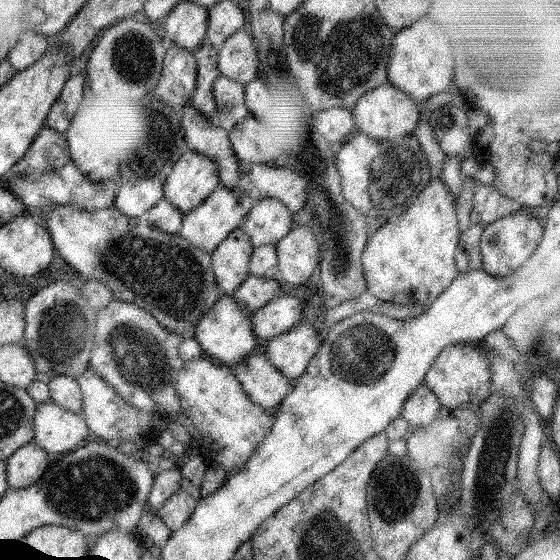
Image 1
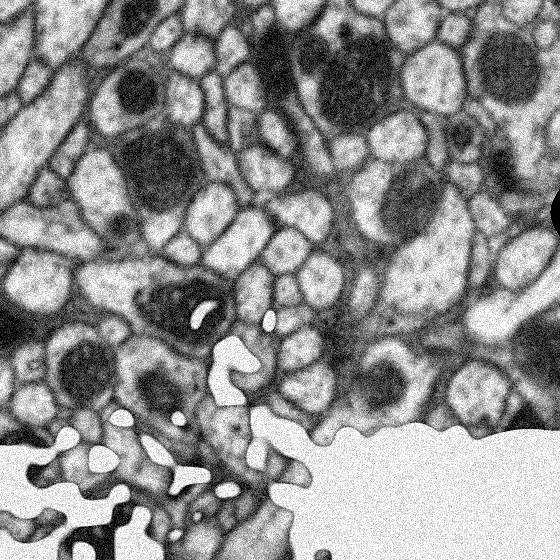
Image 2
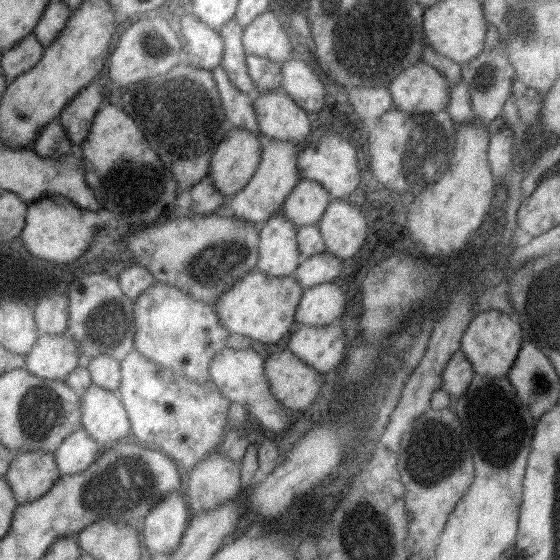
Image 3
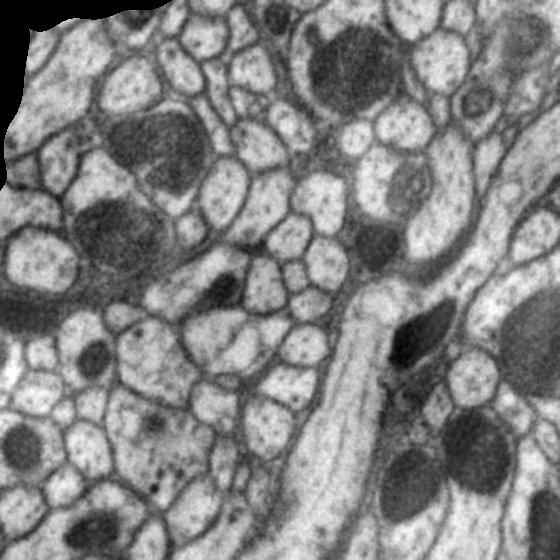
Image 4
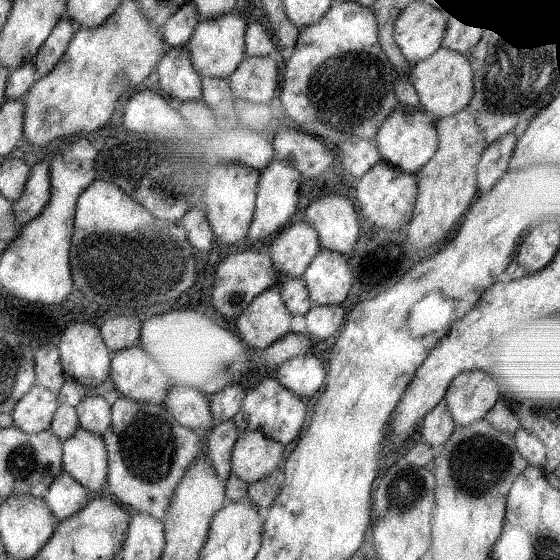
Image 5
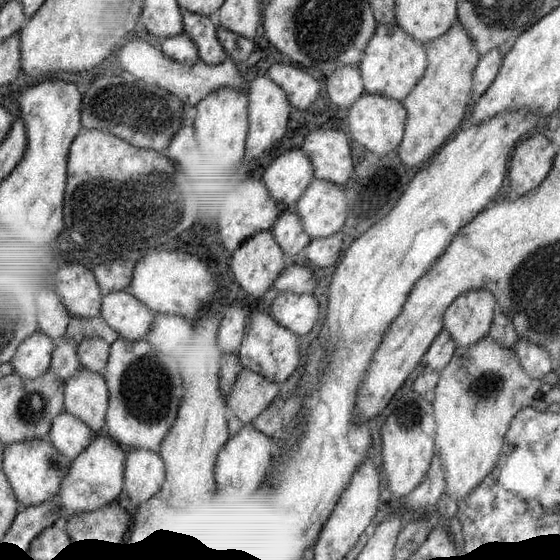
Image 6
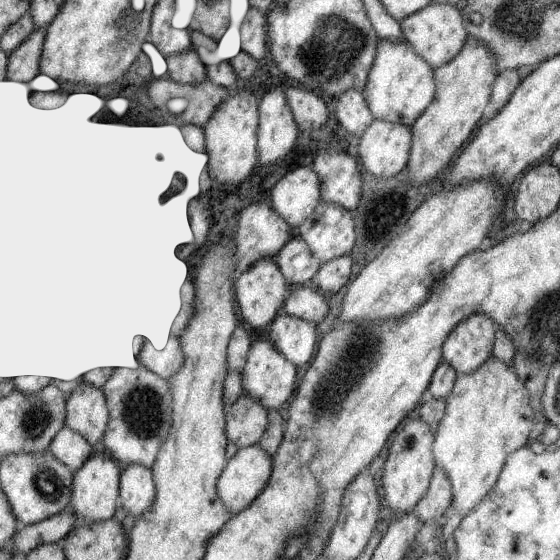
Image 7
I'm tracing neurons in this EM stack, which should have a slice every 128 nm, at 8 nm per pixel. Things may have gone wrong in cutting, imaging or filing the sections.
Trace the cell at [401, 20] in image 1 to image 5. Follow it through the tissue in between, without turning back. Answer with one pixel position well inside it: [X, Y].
[419, 30]

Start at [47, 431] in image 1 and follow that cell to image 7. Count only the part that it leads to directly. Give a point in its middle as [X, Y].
[86, 413]

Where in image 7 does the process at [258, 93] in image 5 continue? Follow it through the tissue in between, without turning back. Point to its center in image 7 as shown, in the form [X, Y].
[248, 31]

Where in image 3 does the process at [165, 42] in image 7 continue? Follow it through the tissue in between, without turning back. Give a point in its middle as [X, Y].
[202, 45]

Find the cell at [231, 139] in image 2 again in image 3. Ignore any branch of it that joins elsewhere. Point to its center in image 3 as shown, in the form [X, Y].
[265, 75]

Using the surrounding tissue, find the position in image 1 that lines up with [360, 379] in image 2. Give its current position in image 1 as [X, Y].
[340, 347]

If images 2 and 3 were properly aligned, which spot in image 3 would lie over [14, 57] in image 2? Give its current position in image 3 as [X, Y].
[31, 15]

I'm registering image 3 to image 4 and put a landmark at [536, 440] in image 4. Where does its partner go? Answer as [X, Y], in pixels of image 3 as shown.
[554, 398]

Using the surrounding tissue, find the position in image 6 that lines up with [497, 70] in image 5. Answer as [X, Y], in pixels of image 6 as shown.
[481, 0]

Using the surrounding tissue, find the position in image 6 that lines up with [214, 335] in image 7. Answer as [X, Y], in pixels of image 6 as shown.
[211, 307]

